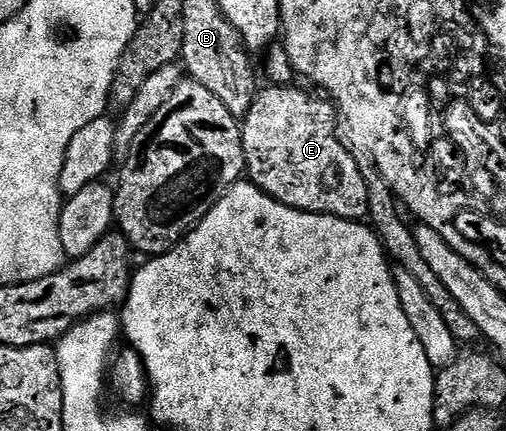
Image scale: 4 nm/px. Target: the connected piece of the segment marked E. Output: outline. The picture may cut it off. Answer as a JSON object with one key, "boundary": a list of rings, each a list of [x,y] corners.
{"boundary":[[[270,85],[267,88],[267,91],[259,90],[255,94],[248,113],[241,116],[240,119],[242,153],[246,162],[245,174],[248,176],[249,182],[256,184],[264,194],[271,195],[276,201],[280,201],[297,211],[307,211],[313,215],[331,215],[337,219],[365,220],[368,216],[368,185],[360,173],[357,158],[352,154],[350,147],[336,134],[336,110],[334,103],[327,101],[325,98],[322,98],[323,100],[313,99],[312,96],[305,95],[302,91],[297,91],[297,86],[294,85]]]}

